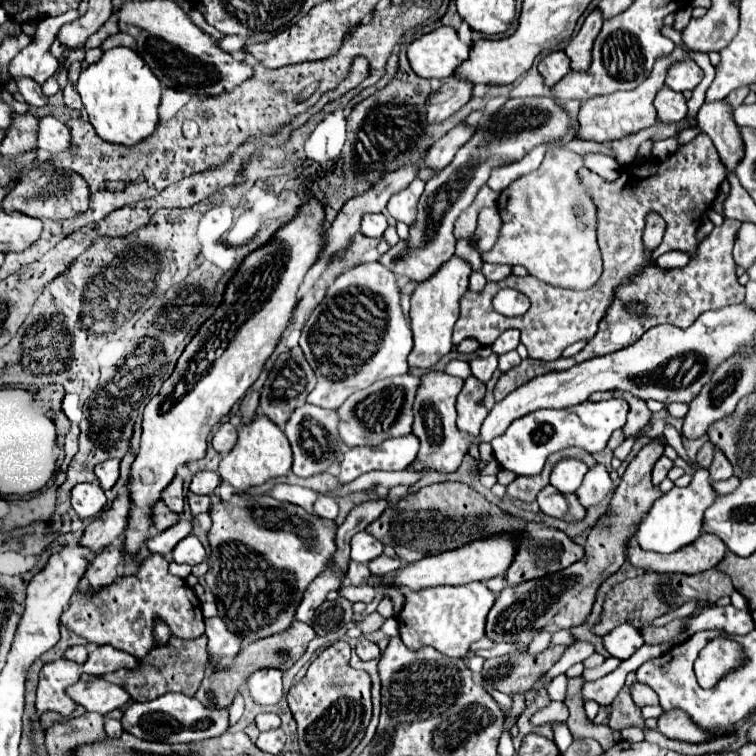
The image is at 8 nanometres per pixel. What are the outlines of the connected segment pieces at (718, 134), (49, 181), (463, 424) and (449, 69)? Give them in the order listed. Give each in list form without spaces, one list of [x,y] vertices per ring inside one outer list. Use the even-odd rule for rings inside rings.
[[[719,100],[703,104],[697,114],[697,126],[713,140],[725,166],[733,170],[743,156],[743,144],[739,140],[739,128],[731,118],[727,102]]]
[[[53,170],[53,172],[45,172],[37,180],[17,182],[15,188],[11,188],[3,198],[1,208],[5,212],[17,210],[39,220],[47,220],[47,218],[63,220],[85,212],[89,208],[89,198],[91,198],[91,190],[89,190],[89,184],[83,180],[83,176],[79,176],[73,170]]]
[[[473,374],[465,380],[461,394],[457,396],[457,428],[465,434],[479,436],[479,428],[487,418],[487,408],[483,404],[485,384]]]
[[[441,26],[429,34],[421,34],[407,46],[411,68],[423,78],[445,78],[467,60],[469,46],[457,38],[449,26]]]

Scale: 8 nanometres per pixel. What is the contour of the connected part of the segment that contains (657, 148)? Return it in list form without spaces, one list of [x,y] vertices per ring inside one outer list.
[[[679,131],[670,138],[654,142],[651,157],[663,161],[671,156],[679,146],[679,144],[677,144],[678,133]]]

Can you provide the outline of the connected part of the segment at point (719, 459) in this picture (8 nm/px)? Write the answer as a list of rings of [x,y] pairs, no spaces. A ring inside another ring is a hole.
[[[715,446],[713,462],[709,466],[709,474],[711,474],[711,480],[727,480],[733,476],[733,468],[731,468],[727,456],[717,446]]]

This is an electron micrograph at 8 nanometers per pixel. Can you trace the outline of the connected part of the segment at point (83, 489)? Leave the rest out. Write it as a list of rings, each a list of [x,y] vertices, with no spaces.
[[[95,482],[77,484],[71,490],[71,506],[73,506],[73,510],[81,518],[93,518],[93,516],[97,516],[103,510],[105,504],[107,504],[105,492]]]

